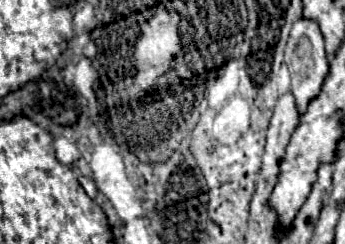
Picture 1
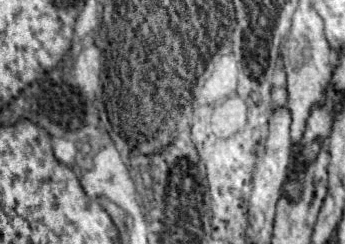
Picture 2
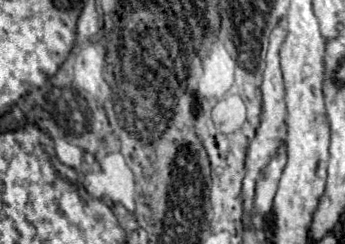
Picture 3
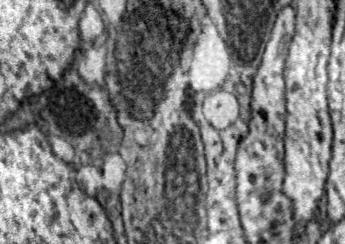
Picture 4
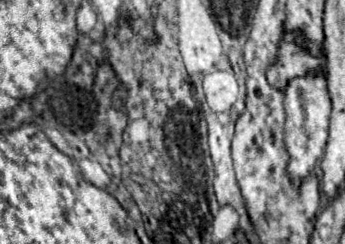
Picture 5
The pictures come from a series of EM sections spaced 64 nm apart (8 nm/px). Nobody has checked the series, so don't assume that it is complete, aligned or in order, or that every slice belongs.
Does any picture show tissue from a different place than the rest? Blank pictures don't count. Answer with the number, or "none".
none

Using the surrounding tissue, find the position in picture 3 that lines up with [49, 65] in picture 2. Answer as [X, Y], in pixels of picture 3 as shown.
[49, 66]

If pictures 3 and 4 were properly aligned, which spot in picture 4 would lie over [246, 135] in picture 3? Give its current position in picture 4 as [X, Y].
[242, 134]

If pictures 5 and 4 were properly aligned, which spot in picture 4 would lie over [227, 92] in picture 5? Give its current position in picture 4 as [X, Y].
[225, 108]

